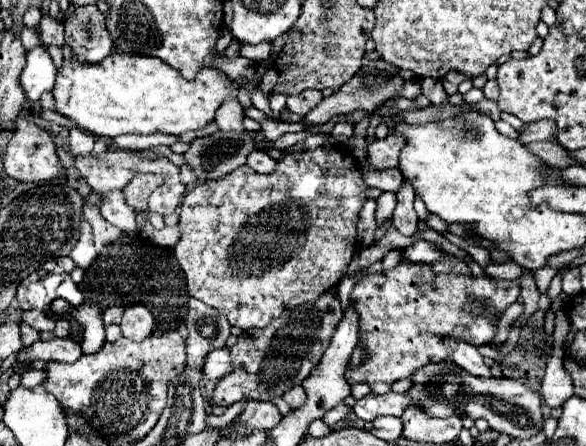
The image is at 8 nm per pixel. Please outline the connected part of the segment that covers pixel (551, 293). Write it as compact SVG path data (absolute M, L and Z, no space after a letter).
M563 267L552 279L549 288L546 292L550 299L556 299L563 292L562 291L562 277L564 273L570 269L569 267Z

